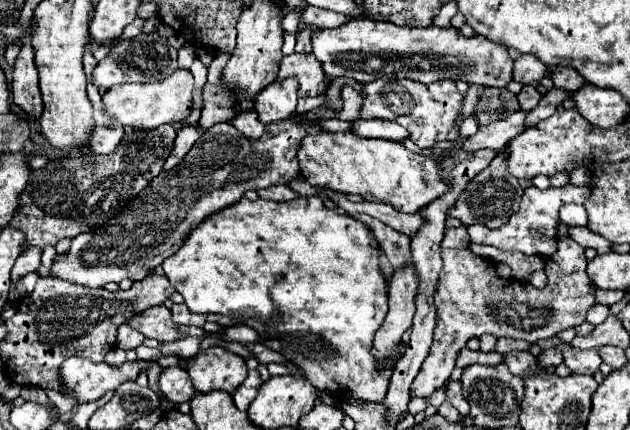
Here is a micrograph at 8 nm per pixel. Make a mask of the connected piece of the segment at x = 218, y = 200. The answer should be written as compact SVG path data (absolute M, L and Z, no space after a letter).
M293 115L287 121L277 121L273 125L267 125L259 141L251 141L239 135L239 131L231 123L217 123L201 131L199 139L195 141L195 145L191 147L191 151L183 157L179 165L175 165L171 171L161 171L151 181L151 185L147 185L143 193L131 199L129 205L117 217L113 217L107 225L87 233L79 233L65 255L55 255L51 265L51 277L73 281L85 287L105 287L109 281L121 283L123 279L131 279L131 281L145 279L153 267L159 267L167 257L177 253L177 249L183 245L187 235L197 225L201 225L209 215L235 205L245 195L245 191L251 191L251 189L259 191L273 185L295 181L301 175L301 167L297 159L299 145L303 137L319 135L325 131L319 125L319 121L321 121L319 117L303 119L301 115Z

